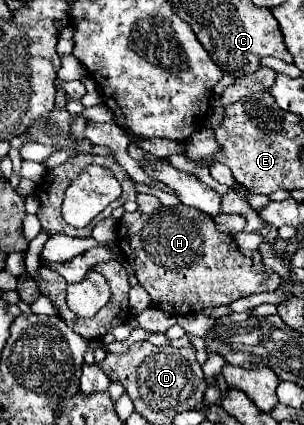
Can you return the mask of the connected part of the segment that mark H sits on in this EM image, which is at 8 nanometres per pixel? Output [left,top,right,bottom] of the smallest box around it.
[118,206,280,316]

